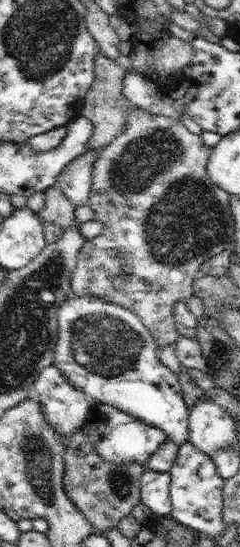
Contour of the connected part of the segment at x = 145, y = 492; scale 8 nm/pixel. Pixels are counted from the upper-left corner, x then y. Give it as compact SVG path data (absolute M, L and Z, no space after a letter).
M145 468L140 479L140 502L154 514L161 516L171 514L169 472L156 472Z

